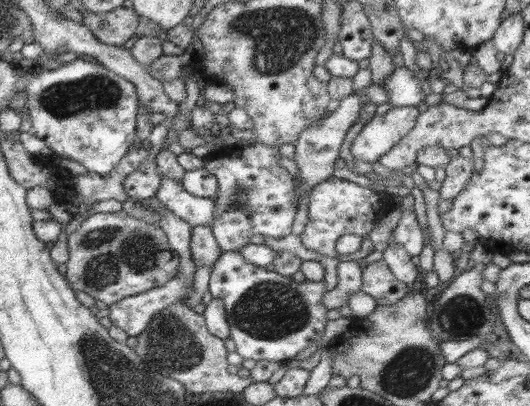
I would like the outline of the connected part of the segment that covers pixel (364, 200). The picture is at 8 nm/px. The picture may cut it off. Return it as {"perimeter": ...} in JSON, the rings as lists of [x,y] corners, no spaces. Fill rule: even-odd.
{"perimeter":[[[333,176],[319,181],[312,187],[307,203],[308,220],[300,234],[300,241],[305,248],[323,256],[336,258],[338,261],[358,261],[372,252],[374,249],[368,234],[373,230],[373,224],[378,222],[386,212],[398,208],[391,196],[372,191],[369,187],[358,186],[349,180],[336,179]],[[343,234],[361,236],[361,248],[345,258],[339,258],[335,250],[335,240]]]}

